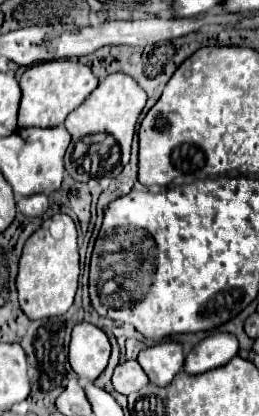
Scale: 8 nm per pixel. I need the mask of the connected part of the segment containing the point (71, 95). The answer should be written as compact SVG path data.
M45 61L31 65L21 77L23 99L19 105L19 127L57 127L97 87L93 71L79 61Z

